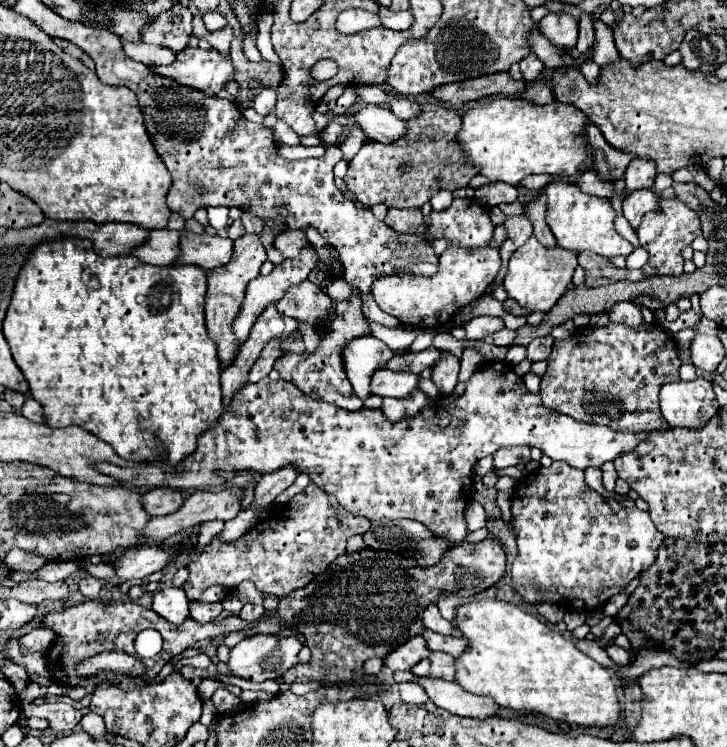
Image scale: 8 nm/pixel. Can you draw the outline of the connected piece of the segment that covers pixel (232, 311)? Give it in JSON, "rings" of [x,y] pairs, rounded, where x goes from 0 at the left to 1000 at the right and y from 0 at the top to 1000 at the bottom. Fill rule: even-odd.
{"rings":[[[337,315],[334,320],[323,323],[323,341],[318,349],[301,360],[285,363],[285,403],[282,403],[282,424],[285,424],[285,443],[290,454],[298,462],[304,491],[315,491],[323,483],[323,446],[318,443],[318,430],[323,430],[323,422],[329,422],[329,411],[334,408],[334,395],[340,387],[340,379],[356,368],[359,355],[365,352],[365,331],[359,328],[359,317],[354,315]]]}

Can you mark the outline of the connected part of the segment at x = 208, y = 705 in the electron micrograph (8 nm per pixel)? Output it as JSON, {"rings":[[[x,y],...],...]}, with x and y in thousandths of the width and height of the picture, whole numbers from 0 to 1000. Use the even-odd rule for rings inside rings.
{"rings":[[[290,936],[282,937],[279,941],[278,956],[274,967],[283,972],[287,972],[300,959],[300,952],[297,950]]]}

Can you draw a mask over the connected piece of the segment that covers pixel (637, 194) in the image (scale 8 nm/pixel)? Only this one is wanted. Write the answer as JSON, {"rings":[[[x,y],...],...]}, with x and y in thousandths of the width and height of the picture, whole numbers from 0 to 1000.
{"rings":[[[879,253],[879,256],[871,256],[868,261],[862,261],[857,266],[857,288],[860,293],[868,299],[871,307],[879,304],[882,299],[882,290],[893,282],[901,282],[906,280],[904,274],[904,261],[893,253]]]}

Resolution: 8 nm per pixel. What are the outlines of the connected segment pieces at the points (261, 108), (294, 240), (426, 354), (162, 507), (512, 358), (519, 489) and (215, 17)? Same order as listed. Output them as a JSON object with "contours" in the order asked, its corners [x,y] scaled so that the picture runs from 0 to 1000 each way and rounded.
{"contours":[[[[359,119],[348,134],[347,143],[354,151],[367,154],[367,151],[376,151],[378,149],[378,138],[381,138],[378,122],[376,119]]],[[[398,307],[398,309],[392,309],[392,312],[384,312],[381,317],[378,317],[378,323],[376,323],[376,331],[381,333],[381,336],[387,336],[387,341],[389,344],[406,344],[406,341],[411,341],[411,336],[422,328],[425,323],[422,323],[422,317],[420,317],[420,312],[417,309],[406,309],[406,307]]],[[[585,467],[579,473],[557,473],[557,475],[543,475],[530,494],[538,497],[563,497],[576,502],[582,494],[590,494],[598,489],[598,481],[604,481],[604,470],[601,467]]],[[[219,652],[210,655],[205,660],[197,663],[194,673],[199,679],[199,684],[205,684],[205,689],[232,689],[246,684],[246,679],[252,679],[254,665],[249,663],[249,657],[235,655],[235,652]]],[[[703,462],[697,470],[697,483],[706,489],[717,486],[722,478],[725,478],[725,467],[719,462]]],[[[761,617],[755,628],[744,625],[730,636],[722,636],[708,652],[703,668],[703,708],[711,719],[714,746],[706,754],[703,772],[708,791],[730,810],[741,805],[796,818],[824,815],[901,751],[915,716],[898,703],[893,687],[876,679],[843,687],[824,660],[805,655],[802,631],[783,625],[774,617]]],[[[282,17],[279,20],[279,28],[282,28],[282,36],[285,36],[285,41],[298,41],[298,39],[307,39],[309,33],[312,33],[312,28],[309,28],[309,23],[304,23],[301,17]]]]}

